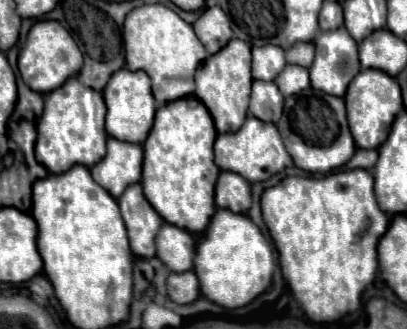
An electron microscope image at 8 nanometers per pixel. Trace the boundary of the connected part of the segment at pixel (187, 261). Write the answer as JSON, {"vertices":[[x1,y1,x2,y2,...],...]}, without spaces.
{"vertices":[[164,224,158,232,158,258,172,272,186,272,194,268,194,250,196,242,190,232,178,230,178,226]]}

